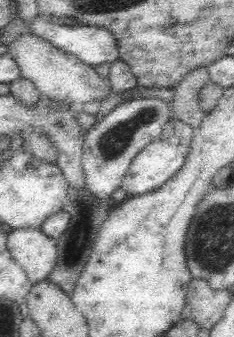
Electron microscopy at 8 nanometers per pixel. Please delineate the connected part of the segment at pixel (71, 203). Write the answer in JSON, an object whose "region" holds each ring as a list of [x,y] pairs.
{"region":[[[71,185],[69,186],[68,198],[64,202],[63,209],[70,213],[70,226],[57,239],[57,262],[46,282],[56,284],[70,298],[74,295],[76,283],[78,283],[86,264],[89,262],[96,233],[108,214],[106,208],[98,210],[98,206],[99,204],[96,202],[96,199],[86,188],[77,191]]]}

